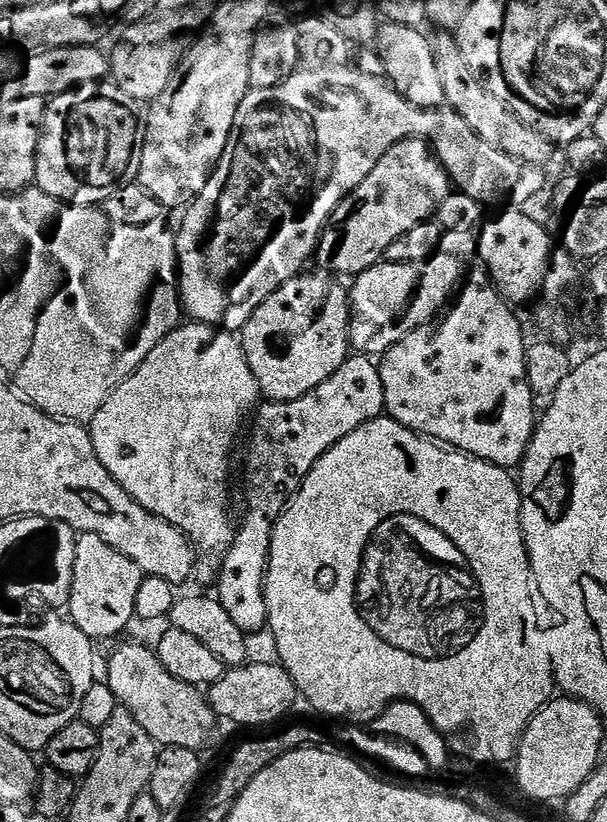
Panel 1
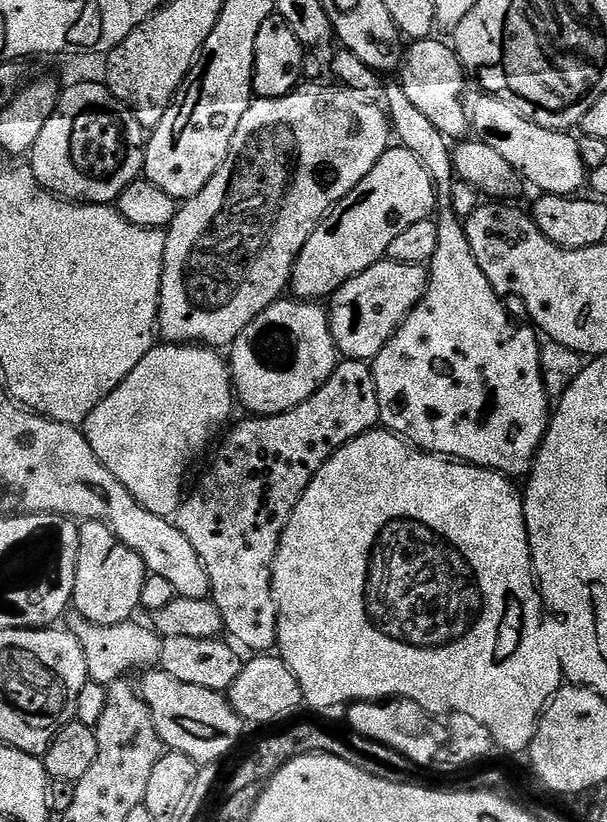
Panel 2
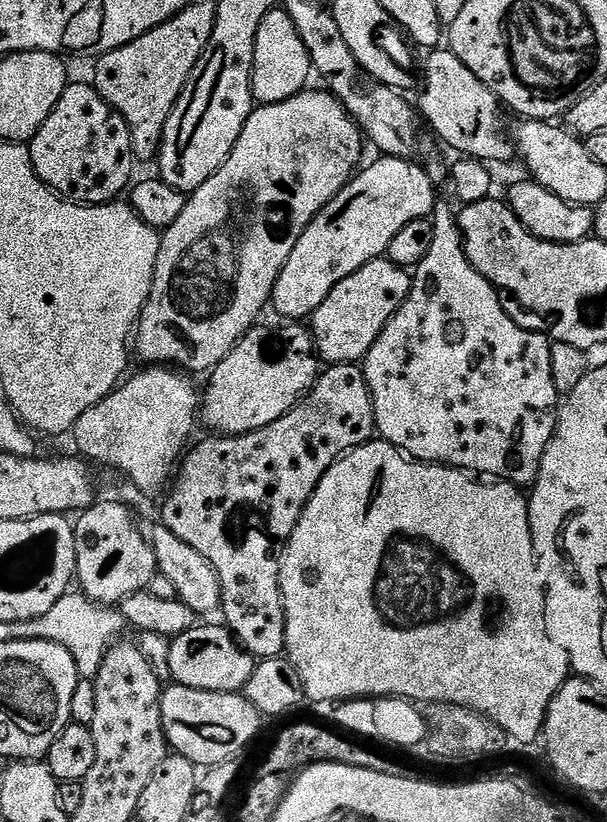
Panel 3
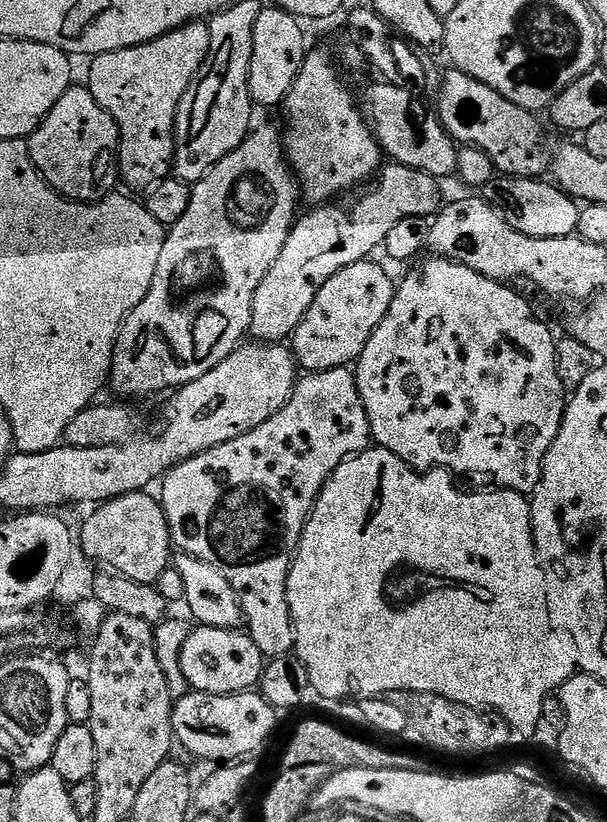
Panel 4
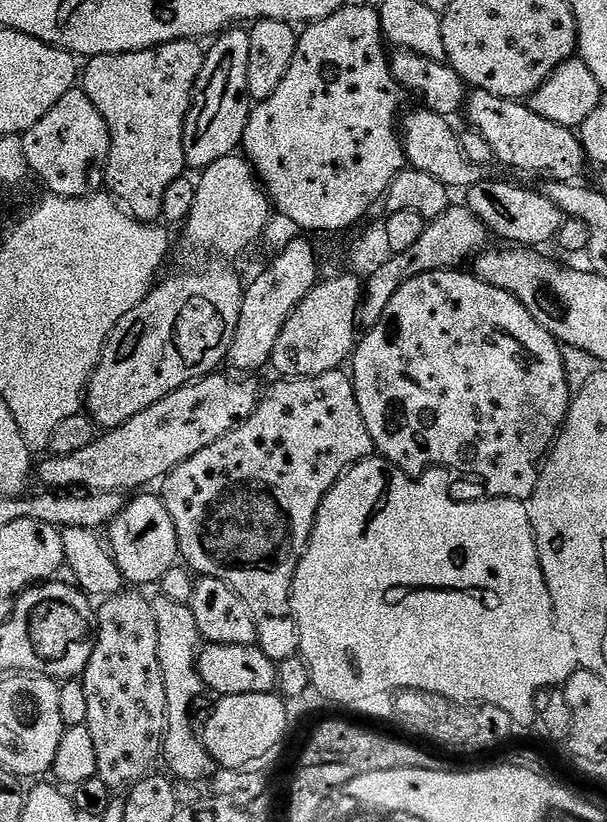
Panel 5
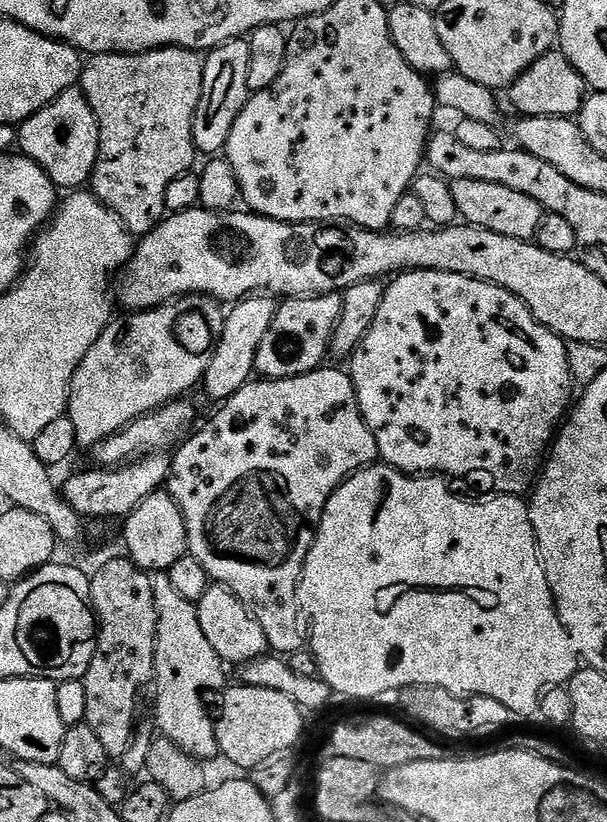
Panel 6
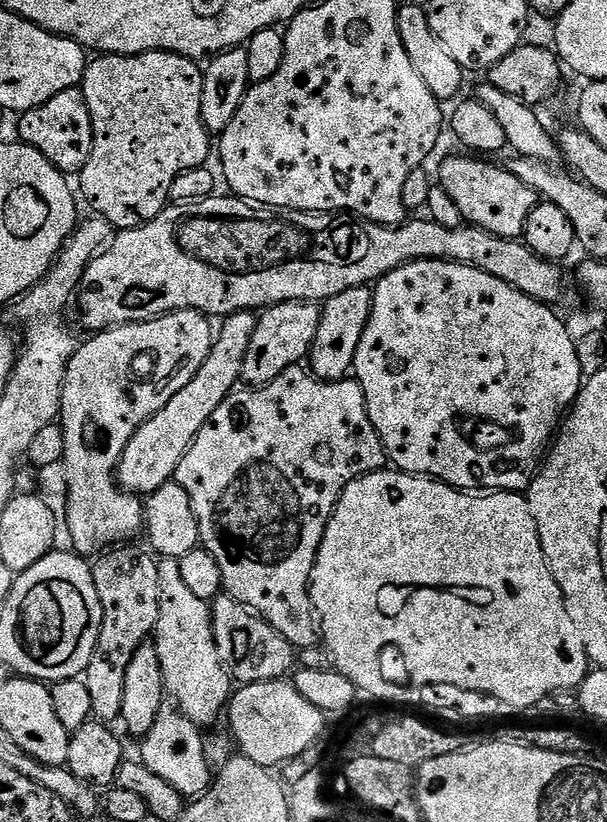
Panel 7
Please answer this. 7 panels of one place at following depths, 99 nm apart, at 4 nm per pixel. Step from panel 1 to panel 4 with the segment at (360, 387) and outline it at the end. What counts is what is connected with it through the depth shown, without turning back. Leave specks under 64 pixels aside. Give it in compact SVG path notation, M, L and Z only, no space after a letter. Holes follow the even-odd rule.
M347 367L325 372L310 372L297 379L292 397L288 399L286 406L282 406L282 410L278 410L278 414L274 414L274 418L270 418L266 422L262 422L262 426L250 430L250 434L242 434L242 438L234 438L234 442L222 442L222 446L214 446L194 458L183 460L181 464L171 468L169 472L165 472L162 477L164 489L158 492L158 499L160 505L164 507L173 545L185 556L193 556L202 562L210 562L210 566L214 566L214 570L220 571L226 577L226 582L230 582L230 586L234 586L234 594L238 594L238 602L244 611L246 631L251 636L254 646L258 646L258 650L262 650L262 654L266 658L289 655L296 646L296 631L292 625L292 615L288 605L288 575L292 569L292 560L296 557L296 547L300 544L308 515L312 513L312 507L320 497L320 491L324 488L325 482L334 474L334 470L338 470L338 466L342 466L344 460L349 460L351 456L366 451L372 443L370 422L366 418L366 406L360 397L355 371L351 367Z

